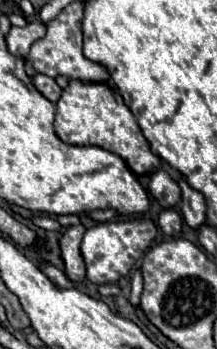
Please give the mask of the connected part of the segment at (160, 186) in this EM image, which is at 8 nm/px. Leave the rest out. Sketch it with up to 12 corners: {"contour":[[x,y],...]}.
{"contour":[[163,169],[151,173],[149,191],[163,205],[181,201],[179,183]]}

